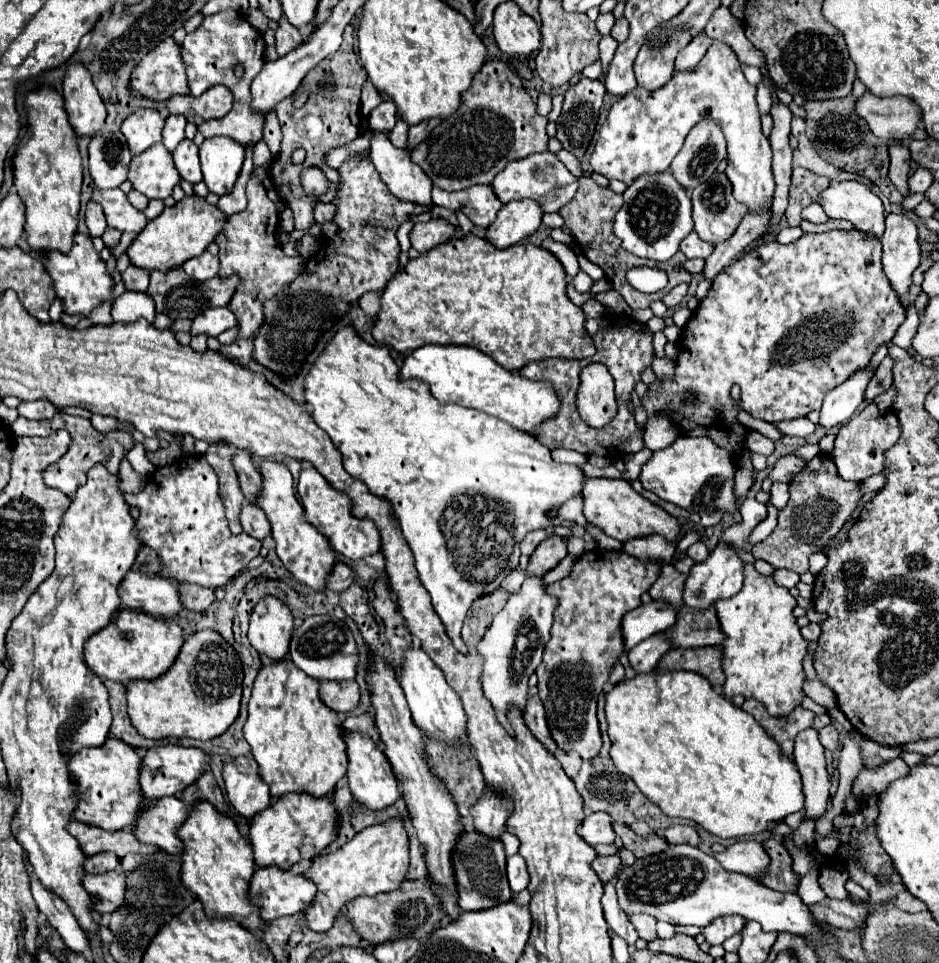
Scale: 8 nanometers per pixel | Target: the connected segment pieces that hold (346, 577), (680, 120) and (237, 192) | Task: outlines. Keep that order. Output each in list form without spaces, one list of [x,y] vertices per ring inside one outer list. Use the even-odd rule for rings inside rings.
[[[337,562],[335,568],[333,568],[333,572],[331,572],[331,576],[329,576],[327,588],[333,590],[333,592],[343,592],[343,590],[347,590],[353,584],[353,580],[355,580],[353,568],[349,568],[343,562]]]
[[[711,40],[709,52],[695,70],[675,72],[673,80],[657,92],[637,86],[611,106],[591,154],[591,168],[609,180],[617,178],[625,184],[631,184],[641,174],[663,172],[681,150],[689,130],[705,116],[711,116],[721,124],[727,138],[729,162],[725,174],[733,184],[735,200],[745,204],[749,212],[767,210],[773,202],[775,178],[771,172],[771,146],[761,134],[755,92],[743,76],[735,50],[727,42]]]
[[[249,144],[249,148],[245,148],[245,162],[243,162],[243,168],[241,168],[241,176],[237,178],[237,184],[233,188],[233,192],[229,192],[229,196],[221,196],[219,202],[217,202],[217,208],[231,216],[235,212],[243,212],[245,206],[247,206],[247,196],[245,196],[245,184],[251,176],[251,170],[253,170],[253,144]]]

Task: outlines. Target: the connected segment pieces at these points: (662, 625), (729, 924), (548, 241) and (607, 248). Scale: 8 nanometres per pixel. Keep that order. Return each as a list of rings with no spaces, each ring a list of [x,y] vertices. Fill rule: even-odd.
[[[651,602],[651,604],[641,604],[635,610],[629,610],[623,616],[623,642],[625,642],[625,652],[621,654],[619,661],[625,668],[625,678],[632,679],[636,672],[630,666],[627,653],[633,646],[637,646],[639,642],[643,642],[645,638],[657,634],[657,632],[665,632],[669,628],[673,628],[675,624],[675,616],[677,610],[665,602]]]
[[[721,916],[721,918],[713,920],[711,924],[707,924],[707,928],[703,930],[703,936],[711,946],[723,944],[729,936],[739,932],[743,928],[743,924],[745,924],[745,920],[741,920],[741,916]]]
[[[547,236],[545,240],[543,240],[543,244],[541,244],[543,248],[547,248],[549,252],[553,252],[557,258],[559,258],[559,262],[563,264],[563,268],[565,268],[565,272],[567,272],[567,276],[575,276],[577,272],[579,272],[579,264],[577,264],[577,256],[575,256],[575,252],[567,246],[567,244],[563,244],[563,242],[557,242],[557,240],[553,240],[551,236]]]
[[[581,176],[579,178],[579,190],[577,194],[573,196],[571,204],[565,204],[565,208],[559,210],[561,218],[565,220],[565,226],[569,226],[573,230],[573,234],[577,236],[577,242],[583,250],[583,254],[597,266],[603,268],[605,276],[609,278],[611,286],[615,286],[615,290],[625,298],[625,302],[633,308],[633,310],[639,310],[639,308],[649,308],[649,304],[653,300],[661,300],[673,286],[681,284],[681,282],[691,282],[691,274],[685,272],[685,254],[683,252],[677,252],[671,260],[667,262],[653,262],[653,260],[645,260],[645,258],[639,258],[639,256],[633,256],[631,252],[625,252],[617,240],[617,236],[613,236],[613,220],[615,220],[615,214],[621,210],[621,204],[623,204],[623,198],[621,194],[613,194],[609,188],[599,188],[589,176]],[[635,266],[655,266],[657,268],[663,268],[667,274],[669,274],[669,284],[655,292],[655,294],[643,294],[639,290],[635,290],[625,274],[629,268],[635,268]],[[615,276],[615,278],[613,278]]]

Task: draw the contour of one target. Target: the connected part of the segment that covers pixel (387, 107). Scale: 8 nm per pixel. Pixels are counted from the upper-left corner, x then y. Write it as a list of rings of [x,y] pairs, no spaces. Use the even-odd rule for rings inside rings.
[[[381,102],[371,114],[369,114],[369,126],[377,132],[385,132],[389,134],[395,126],[397,118],[395,118],[395,106],[391,102]]]

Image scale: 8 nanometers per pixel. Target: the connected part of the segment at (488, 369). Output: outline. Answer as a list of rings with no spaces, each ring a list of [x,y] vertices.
[[[423,346],[411,352],[403,368],[399,370],[399,380],[415,378],[425,382],[435,400],[441,404],[459,404],[467,408],[477,408],[489,416],[495,416],[513,428],[533,434],[535,428],[557,414],[559,400],[551,384],[533,382],[519,374],[513,374],[493,362],[487,354],[473,346]]]

